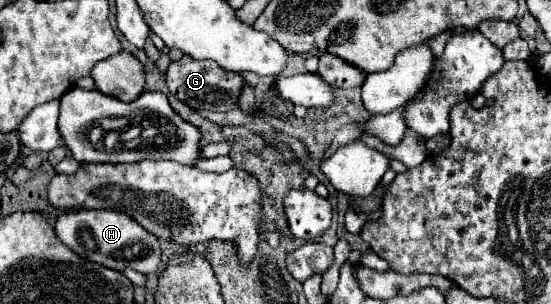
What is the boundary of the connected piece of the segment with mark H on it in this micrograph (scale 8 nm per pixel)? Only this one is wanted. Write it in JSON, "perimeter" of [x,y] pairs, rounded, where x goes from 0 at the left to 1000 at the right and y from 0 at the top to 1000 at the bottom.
{"perimeter":[[[143,688],[111,701],[100,734],[100,773],[140,839],[209,891],[238,878],[252,898],[278,898],[292,865],[285,780],[278,780],[278,766],[267,753],[256,753],[241,714],[227,714],[227,701],[205,701],[201,688]]]}

